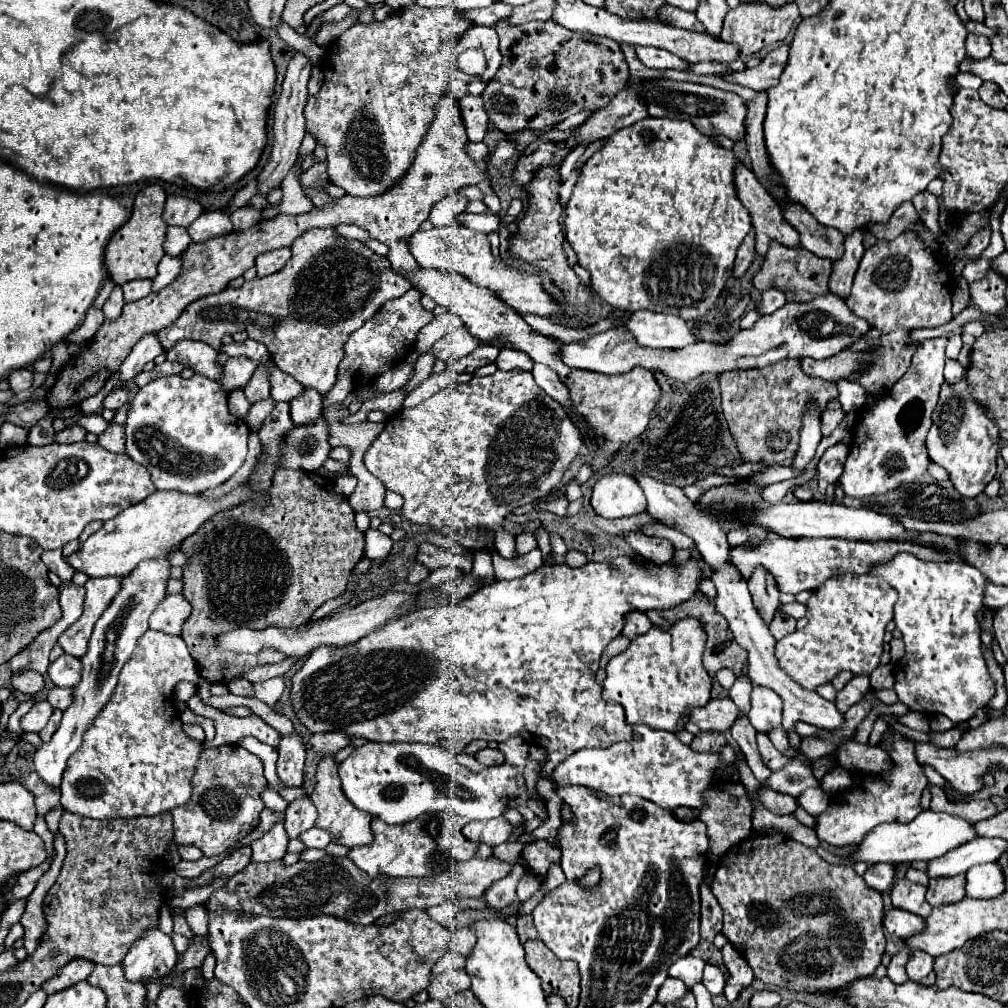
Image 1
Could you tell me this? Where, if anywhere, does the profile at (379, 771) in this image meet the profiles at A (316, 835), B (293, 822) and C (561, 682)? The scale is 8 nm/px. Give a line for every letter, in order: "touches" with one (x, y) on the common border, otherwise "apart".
A: apart
B: apart
C: touches (418, 742)

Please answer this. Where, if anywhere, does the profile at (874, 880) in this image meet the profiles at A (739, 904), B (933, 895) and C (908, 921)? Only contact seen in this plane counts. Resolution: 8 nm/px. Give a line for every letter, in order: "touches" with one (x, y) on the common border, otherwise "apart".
A: touches (870, 886)
B: apart
C: apart

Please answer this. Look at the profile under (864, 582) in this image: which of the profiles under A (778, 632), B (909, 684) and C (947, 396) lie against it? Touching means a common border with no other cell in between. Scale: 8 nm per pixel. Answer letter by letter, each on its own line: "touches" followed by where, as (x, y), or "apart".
A: touches (786, 635)
B: touches (890, 586)
C: apart

